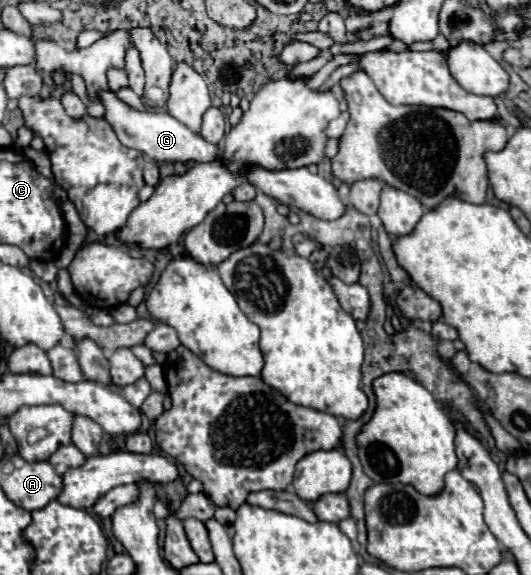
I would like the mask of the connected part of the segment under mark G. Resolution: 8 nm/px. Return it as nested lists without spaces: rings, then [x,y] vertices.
[[[102,90],[98,96],[106,108],[106,120],[114,128],[118,140],[124,146],[134,148],[156,162],[210,162],[220,154],[220,148],[216,144],[206,142],[198,134],[192,134],[184,124],[180,124],[166,112],[134,110],[126,102],[122,102],[112,90]]]

